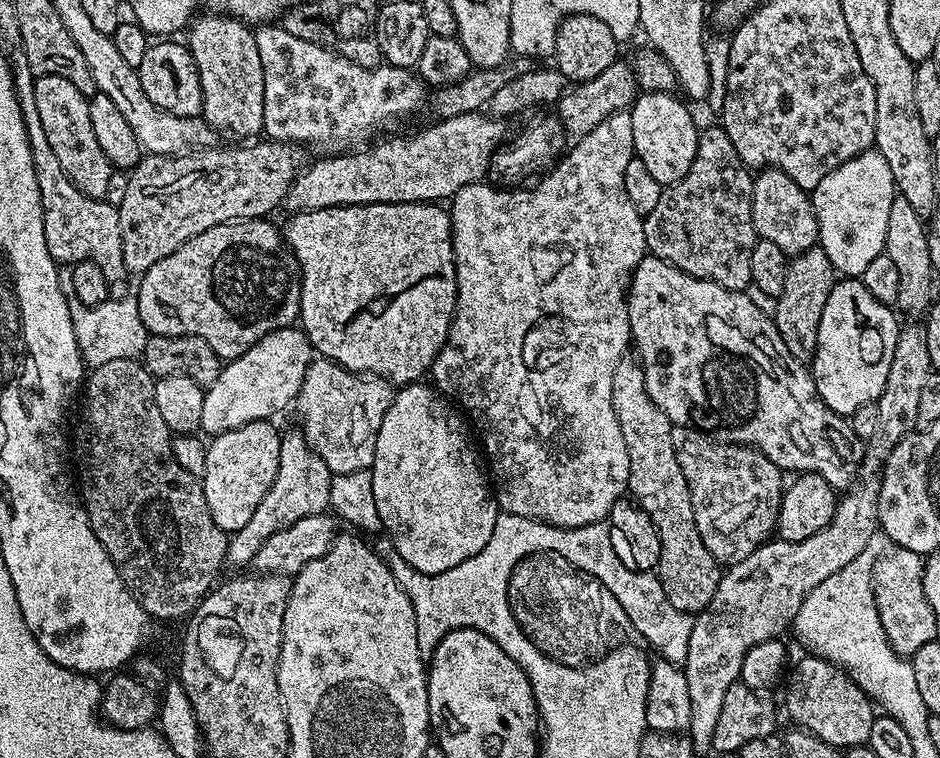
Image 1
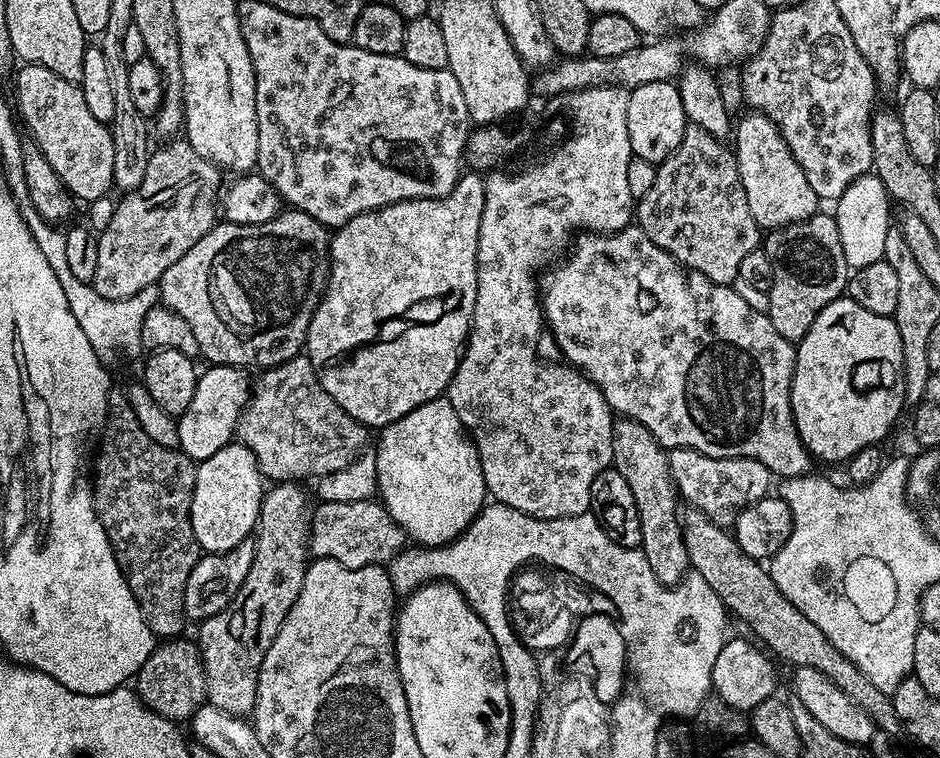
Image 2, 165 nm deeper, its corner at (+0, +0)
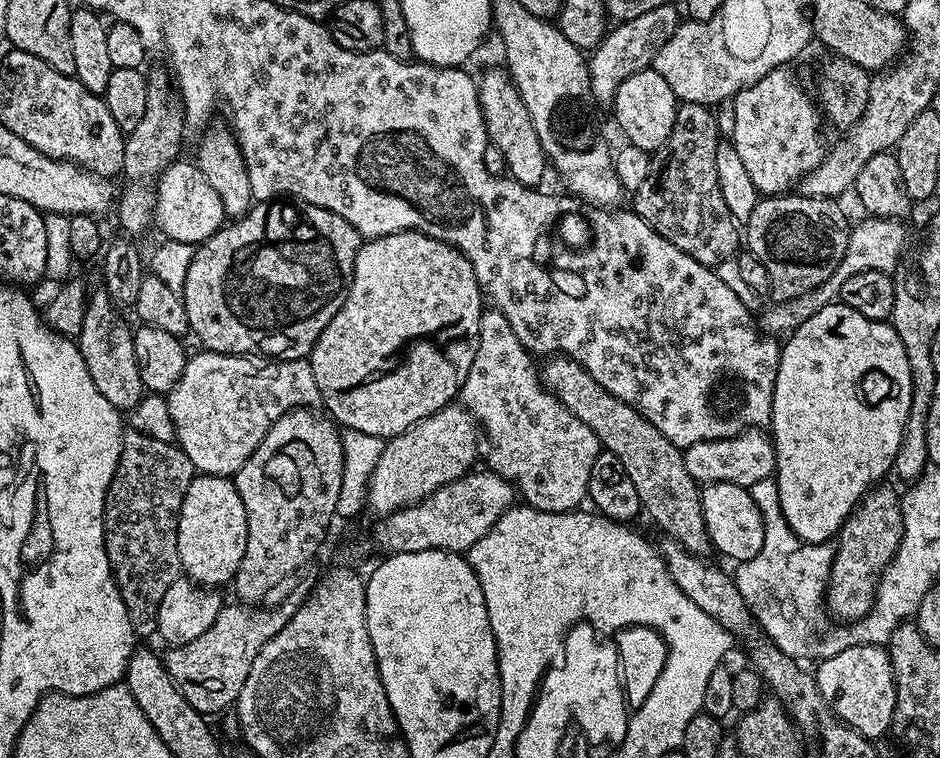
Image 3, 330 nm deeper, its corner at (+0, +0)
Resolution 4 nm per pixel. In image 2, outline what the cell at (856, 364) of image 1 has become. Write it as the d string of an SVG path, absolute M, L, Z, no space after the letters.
M850 298L830 302L814 318L814 326L795 345L796 365L792 371L790 402L792 417L800 440L809 457L825 460L828 464L843 465L858 450L871 444L879 445L896 424L900 411L906 408L904 398L904 363L902 362L902 338L898 334L895 319L882 314L870 314L866 306L858 306Z

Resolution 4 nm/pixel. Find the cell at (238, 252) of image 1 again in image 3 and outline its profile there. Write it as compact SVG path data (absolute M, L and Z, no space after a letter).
M277 198L253 203L248 213L225 223L223 228L220 228L211 238L196 248L194 258L190 262L190 270L186 270L186 282L182 293L191 335L193 337L196 335L204 343L201 345L209 352L278 360L302 360L311 357L312 347L318 342L322 330L326 330L330 318L334 318L334 314L338 314L338 310L342 310L342 302L346 302L348 287L354 274L354 258L358 254L361 243L360 232L354 230L354 226L350 226L346 222L346 218L342 218L322 206L314 206L310 202L295 198Z

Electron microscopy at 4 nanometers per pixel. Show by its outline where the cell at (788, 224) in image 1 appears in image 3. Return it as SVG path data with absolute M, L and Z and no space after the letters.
M787 67L770 70L770 74L758 78L749 88L744 88L741 92L737 92L730 104L730 107L732 107L732 136L730 136L730 143L738 150L738 158L742 158L742 166L746 166L746 171L750 174L751 180L754 181L757 192L764 196L778 196L787 193L789 189L791 189L788 188L791 184L792 187L799 185L800 180L803 179L808 172L814 171L826 155L826 143L824 144L823 138L820 137L820 120L822 124L821 113L818 111L813 99L811 102L807 94L800 89L799 82L796 81L788 71L789 69Z

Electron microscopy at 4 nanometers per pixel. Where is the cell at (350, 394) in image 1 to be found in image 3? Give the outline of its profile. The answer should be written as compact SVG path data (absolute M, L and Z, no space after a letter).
M200 350L197 356L195 354L189 355L186 366L182 370L182 378L178 378L178 386L174 386L174 390L167 393L166 399L169 417L172 419L172 424L175 428L175 443L184 451L186 458L190 458L193 469L205 476L226 476L232 478L235 477L237 470L246 462L246 458L250 458L250 454L254 454L254 450L262 442L262 438L266 438L270 426L274 426L274 422L278 422L278 418L282 418L287 412L293 412L296 408L311 409L313 406L319 405L320 391L318 390L318 382L314 382L312 365L307 359L278 360L272 358L267 362L261 362L255 356L235 356L234 354Z

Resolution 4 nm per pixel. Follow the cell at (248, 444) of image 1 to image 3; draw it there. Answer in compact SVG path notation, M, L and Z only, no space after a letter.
M193 475L182 498L182 510L178 518L178 558L183 575L201 586L231 585L236 579L242 554L246 554L246 506L242 506L235 479L226 476Z

